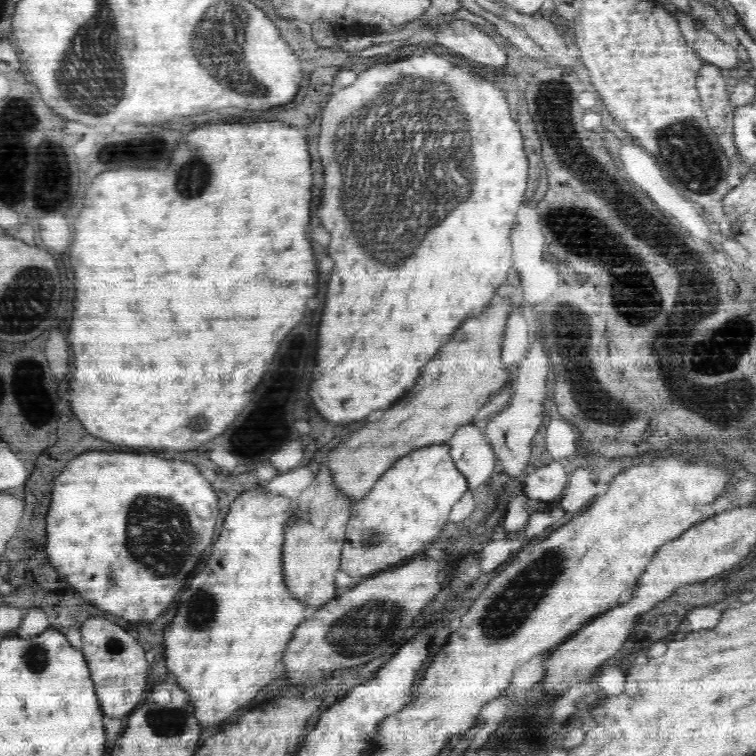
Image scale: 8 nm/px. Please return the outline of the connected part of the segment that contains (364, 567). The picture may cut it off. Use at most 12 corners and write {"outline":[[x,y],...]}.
{"outline":[[448,444],[400,458],[353,503],[339,569],[399,565],[469,491]]}

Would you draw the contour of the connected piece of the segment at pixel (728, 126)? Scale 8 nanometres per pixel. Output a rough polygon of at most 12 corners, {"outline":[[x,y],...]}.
{"outline":[[705,63],[696,88],[727,160],[744,164],[732,134],[724,70]]}

